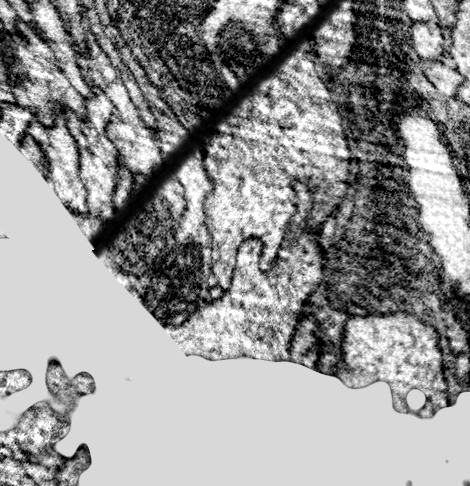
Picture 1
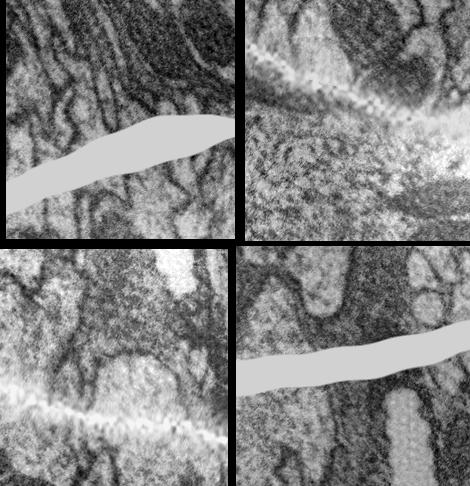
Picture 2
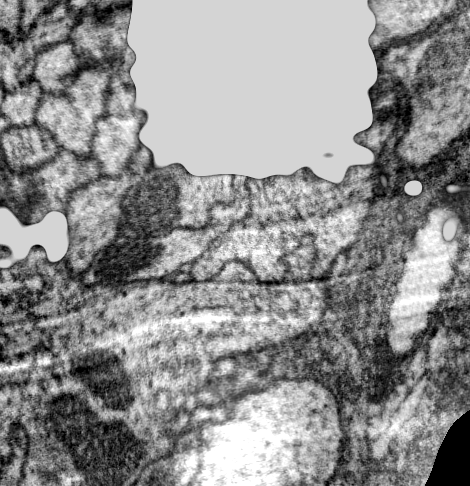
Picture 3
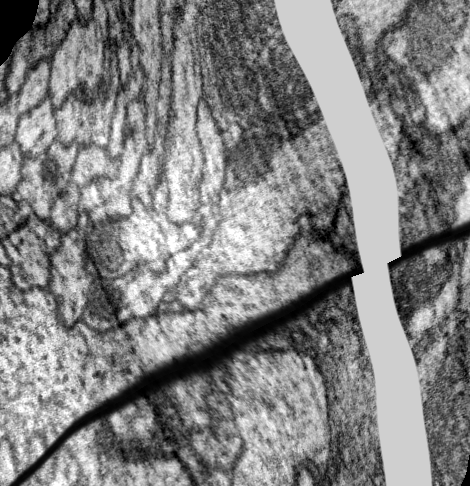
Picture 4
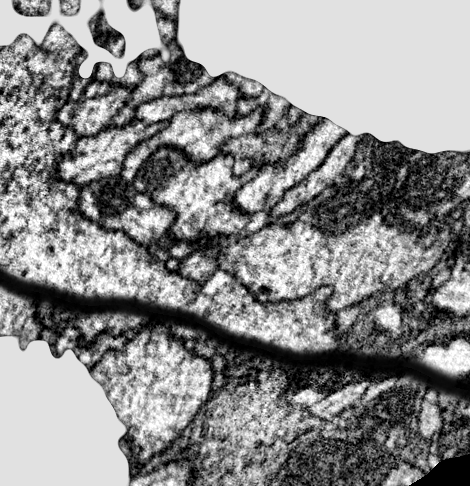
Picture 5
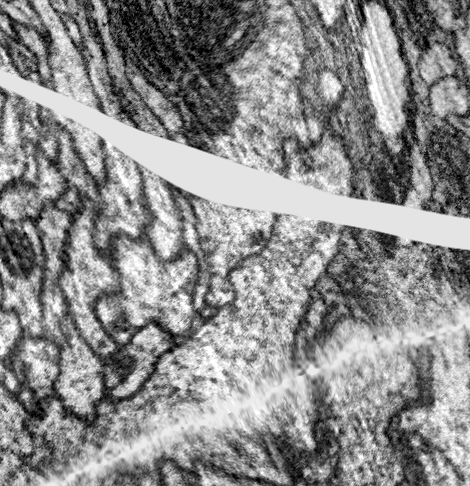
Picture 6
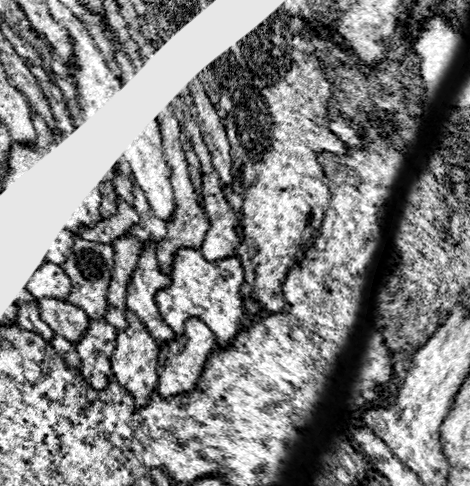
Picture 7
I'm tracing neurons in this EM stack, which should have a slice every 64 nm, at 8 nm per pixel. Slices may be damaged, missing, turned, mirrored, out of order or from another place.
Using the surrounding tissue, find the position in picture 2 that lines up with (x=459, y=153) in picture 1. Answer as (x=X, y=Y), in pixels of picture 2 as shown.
(x=444, y=454)

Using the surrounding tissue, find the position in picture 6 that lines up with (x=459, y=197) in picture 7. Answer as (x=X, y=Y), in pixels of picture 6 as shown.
(x=451, y=200)

